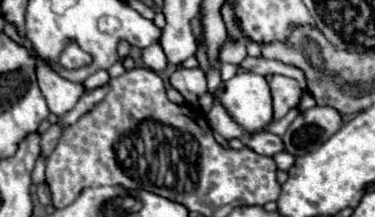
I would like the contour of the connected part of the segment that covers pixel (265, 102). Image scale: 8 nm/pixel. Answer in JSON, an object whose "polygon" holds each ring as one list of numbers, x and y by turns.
{"polygon":[[237,72,231,80,221,82,221,86,215,90,215,94,207,92,199,98,199,106,203,112,209,112,213,108,213,98,219,98,221,106,227,110,227,114,245,130,245,136,253,136,257,132,261,132,267,124,273,122,273,104,271,104,271,92,269,92,269,84,263,76,255,74,255,72]]}

